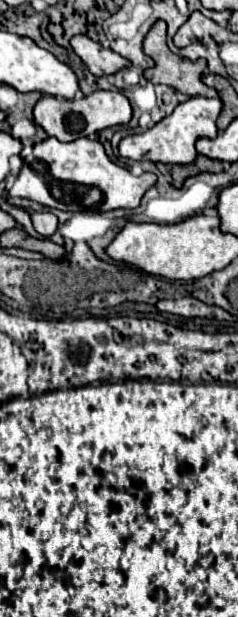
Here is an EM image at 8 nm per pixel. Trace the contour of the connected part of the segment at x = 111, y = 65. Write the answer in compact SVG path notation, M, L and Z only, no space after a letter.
M75 36L71 40L75 54L87 64L93 76L111 76L121 68L129 68L131 62L113 50L103 48L99 42L93 42L89 36Z

